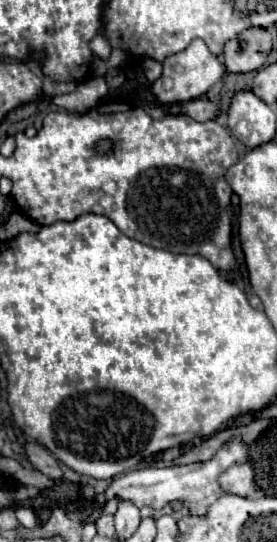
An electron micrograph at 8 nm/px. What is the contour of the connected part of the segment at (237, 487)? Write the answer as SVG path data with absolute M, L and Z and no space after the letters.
M240 464L232 466L226 474L220 476L220 484L224 490L238 494L238 496L252 496L256 492L254 484L254 470L250 464Z

